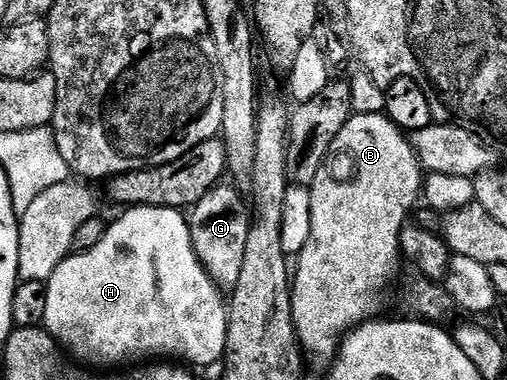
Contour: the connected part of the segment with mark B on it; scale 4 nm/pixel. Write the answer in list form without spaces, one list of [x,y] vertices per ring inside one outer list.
[[[353,113],[335,137],[330,151],[331,153],[325,158],[323,167],[320,168],[320,173],[309,186],[311,195],[310,235],[308,235],[305,246],[300,249],[298,256],[295,258],[294,280],[290,285],[292,290],[292,318],[296,328],[297,342],[303,346],[307,354],[309,351],[312,356],[317,357],[320,361],[324,360],[325,363],[331,362],[335,358],[338,346],[348,330],[356,328],[357,325],[365,321],[373,320],[379,314],[376,312],[384,305],[383,288],[391,279],[396,264],[402,261],[399,235],[409,220],[408,212],[415,207],[416,200],[419,202],[422,197],[422,168],[415,147],[412,146],[411,140],[406,136],[404,130],[396,126],[384,113]]]

